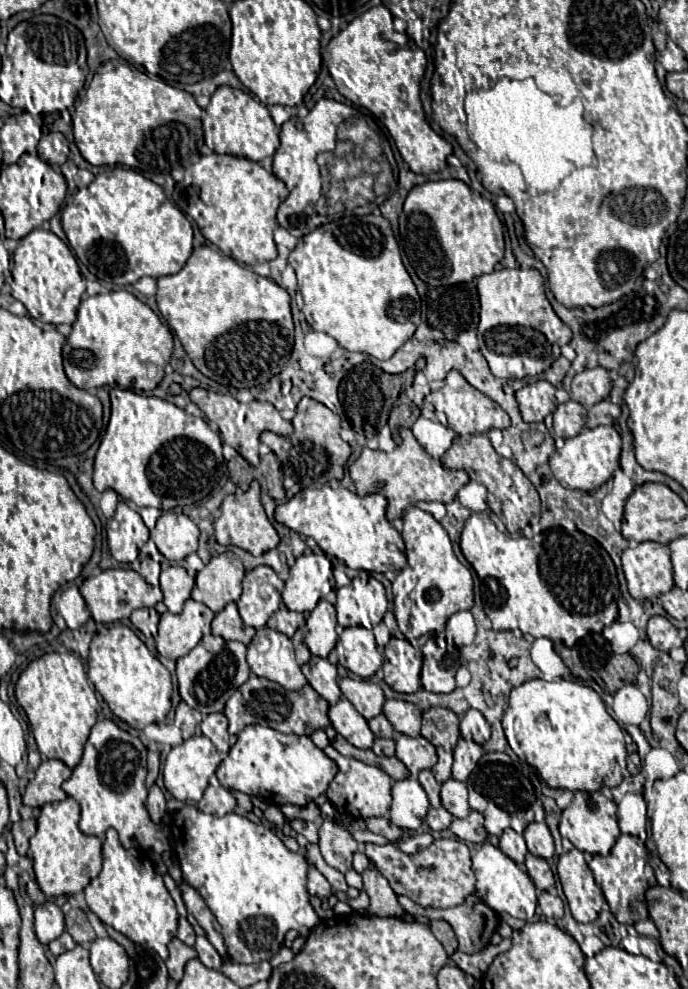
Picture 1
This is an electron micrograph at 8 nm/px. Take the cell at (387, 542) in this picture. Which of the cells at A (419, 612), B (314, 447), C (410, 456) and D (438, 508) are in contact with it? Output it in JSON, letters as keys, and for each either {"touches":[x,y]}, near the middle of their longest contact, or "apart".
{"A":{"touches":[404,552]},"B":{"touches":[323,483]},"C":{"touches":[372,493]},"D":"apart"}

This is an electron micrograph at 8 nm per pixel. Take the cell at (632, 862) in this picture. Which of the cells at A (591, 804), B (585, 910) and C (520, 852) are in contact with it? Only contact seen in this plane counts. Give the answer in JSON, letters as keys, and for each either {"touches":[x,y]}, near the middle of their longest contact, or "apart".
{"A":{"touches":[609,850]},"B":{"touches":[595,881]},"C":"apart"}

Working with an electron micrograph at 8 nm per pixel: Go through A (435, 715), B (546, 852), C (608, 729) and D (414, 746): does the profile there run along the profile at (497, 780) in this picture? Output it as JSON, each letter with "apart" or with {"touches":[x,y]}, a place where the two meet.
{"A":"apart","B":{"touches":[529,823]},"C":{"touches":[536,770]},"D":"apart"}

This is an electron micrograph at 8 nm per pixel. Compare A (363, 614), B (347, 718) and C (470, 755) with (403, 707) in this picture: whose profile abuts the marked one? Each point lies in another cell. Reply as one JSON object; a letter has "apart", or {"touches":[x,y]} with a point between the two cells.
{"A":"apart","B":"apart","C":"apart"}

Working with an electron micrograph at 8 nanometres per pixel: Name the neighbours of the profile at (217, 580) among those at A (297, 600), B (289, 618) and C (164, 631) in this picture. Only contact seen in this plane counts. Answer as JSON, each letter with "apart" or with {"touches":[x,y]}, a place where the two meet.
{"A":"apart","B":"apart","C":{"touches":[203,603]}}

